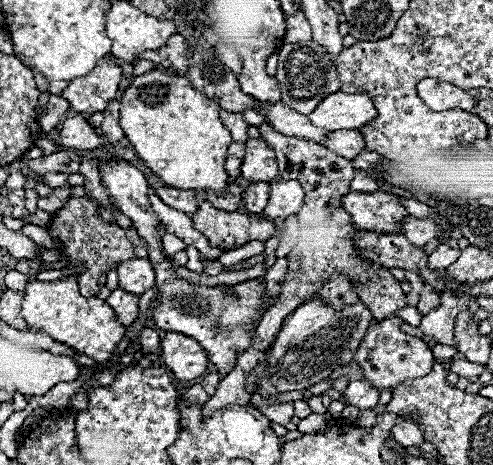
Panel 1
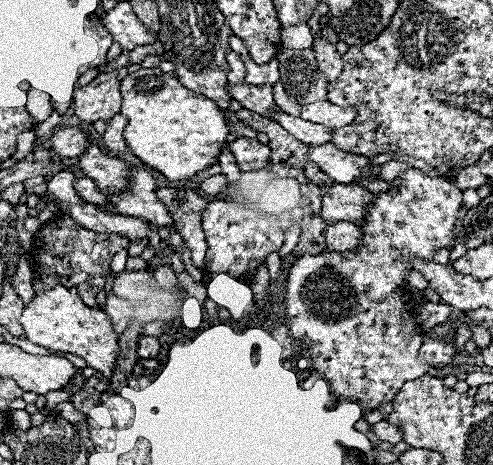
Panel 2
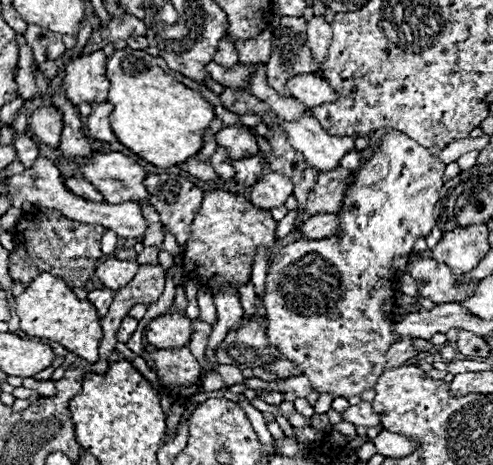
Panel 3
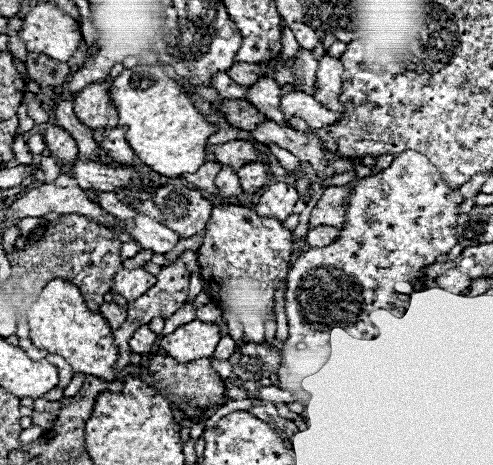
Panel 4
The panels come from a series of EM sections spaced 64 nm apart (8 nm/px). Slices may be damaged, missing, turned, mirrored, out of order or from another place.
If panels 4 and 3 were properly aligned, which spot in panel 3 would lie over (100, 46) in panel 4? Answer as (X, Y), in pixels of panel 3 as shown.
(94, 20)

